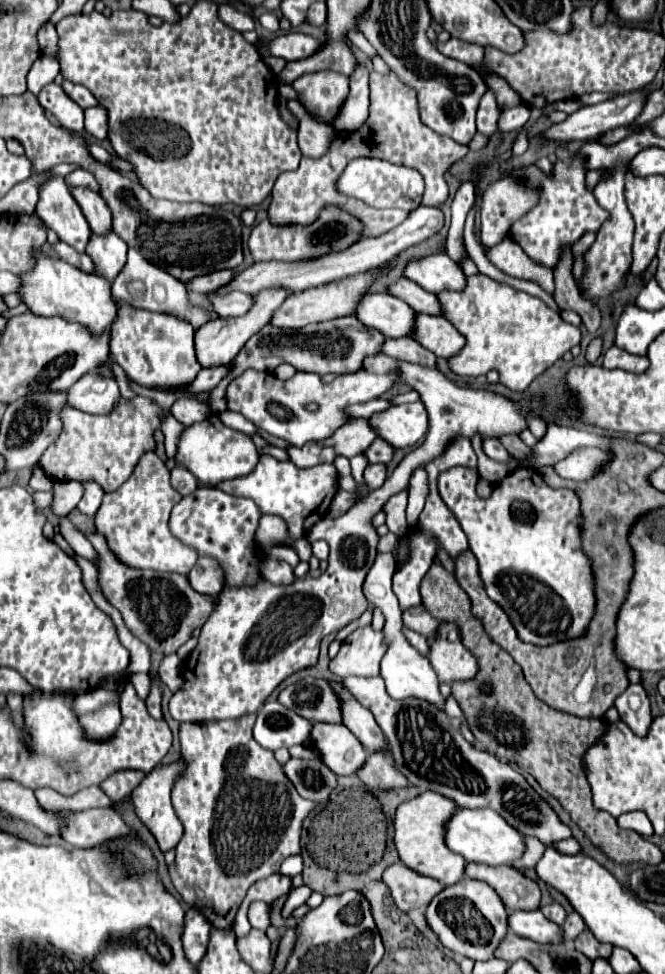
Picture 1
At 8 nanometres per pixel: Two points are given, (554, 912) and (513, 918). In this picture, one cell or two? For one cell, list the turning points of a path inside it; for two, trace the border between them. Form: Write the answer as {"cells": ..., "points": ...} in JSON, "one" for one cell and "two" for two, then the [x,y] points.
{"cells":"two","points":[[541,909],[542,913],[550,921],[557,923],[561,928]]}

